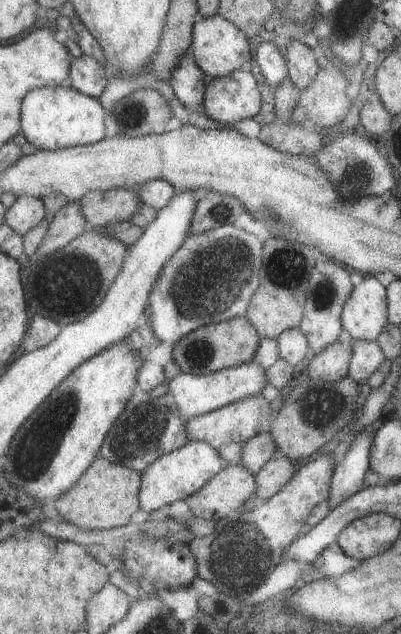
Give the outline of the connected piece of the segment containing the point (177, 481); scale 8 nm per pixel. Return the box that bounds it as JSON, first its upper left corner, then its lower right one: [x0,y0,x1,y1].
[138,441,227,513]

